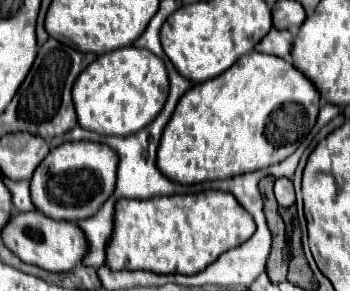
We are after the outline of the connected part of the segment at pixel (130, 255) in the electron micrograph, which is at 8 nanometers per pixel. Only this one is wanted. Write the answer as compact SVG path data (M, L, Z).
M223 191L151 197L147 201L119 199L113 221L113 235L105 251L107 267L111 271L145 269L153 273L195 275L223 251L245 243L255 233L251 215L231 193Z

